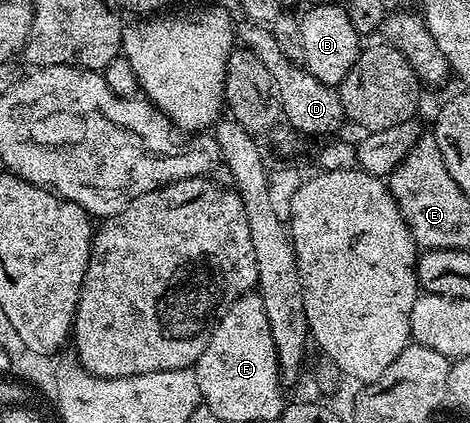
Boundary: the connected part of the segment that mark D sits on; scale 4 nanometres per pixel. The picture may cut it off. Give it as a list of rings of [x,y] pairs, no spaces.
[[[247,24],[244,30],[242,27],[241,42],[246,49],[258,56],[265,64],[265,68],[269,68],[269,74],[273,76],[279,89],[283,118],[294,131],[301,134],[302,132],[305,134],[331,134],[334,130],[345,126],[345,115],[338,89],[317,80],[317,76],[313,76],[302,65],[289,61],[281,44],[275,39],[274,33],[266,25]]]

